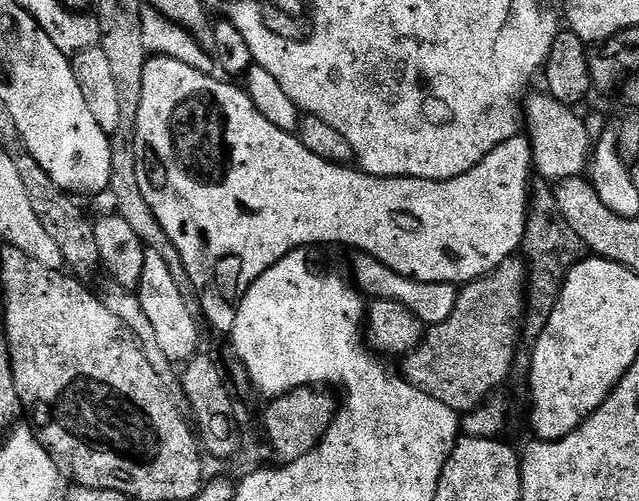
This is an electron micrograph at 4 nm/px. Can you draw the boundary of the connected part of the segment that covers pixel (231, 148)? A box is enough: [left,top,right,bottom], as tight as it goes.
[136,55,534,334]

